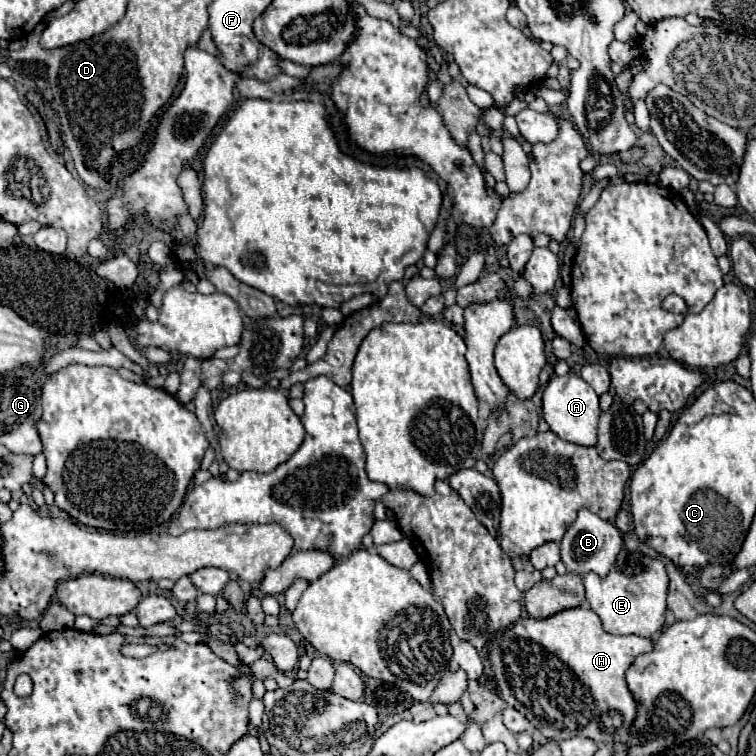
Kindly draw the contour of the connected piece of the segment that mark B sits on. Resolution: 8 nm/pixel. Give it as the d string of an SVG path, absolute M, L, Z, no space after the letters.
M580 509L576 521L568 527L564 539L560 541L560 555L562 555L562 563L566 565L566 569L574 575L586 575L586 573L594 571L596 575L606 577L608 569L614 565L622 545L624 545L622 533L610 521L600 519L598 515L594 515L588 509Z

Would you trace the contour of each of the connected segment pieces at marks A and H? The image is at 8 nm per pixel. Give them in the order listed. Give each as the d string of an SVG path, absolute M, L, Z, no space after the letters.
M568 373L564 377L552 377L548 387L544 389L542 417L550 425L550 431L554 431L560 439L586 447L596 445L596 425L600 417L598 395L582 377L574 373Z
M588 605L562 609L550 617L522 617L514 625L494 633L488 641L490 673L510 707L520 711L536 729L548 739L572 739L576 735L594 739L598 743L624 741L628 737L628 725L636 717L636 703L628 693L624 673L642 653L652 651L652 641L636 635L610 635L602 629L600 619Z

